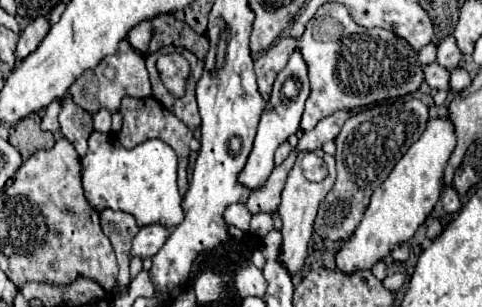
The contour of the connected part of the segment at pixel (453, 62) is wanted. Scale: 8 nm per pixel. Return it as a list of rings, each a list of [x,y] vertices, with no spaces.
[[[453,35],[445,37],[445,39],[439,43],[439,49],[437,49],[437,63],[443,65],[443,67],[447,67],[447,69],[451,71],[451,69],[459,67],[461,59],[463,59],[463,55],[461,55],[457,43],[455,43],[455,37],[453,37]]]

